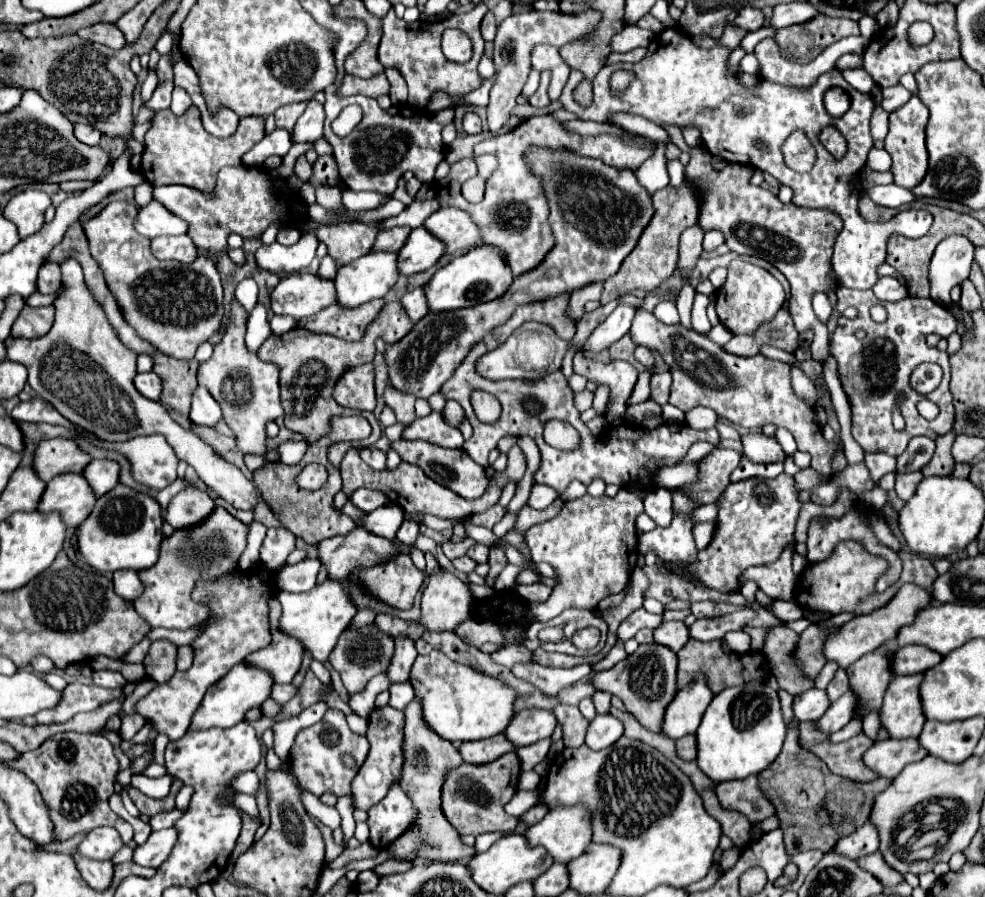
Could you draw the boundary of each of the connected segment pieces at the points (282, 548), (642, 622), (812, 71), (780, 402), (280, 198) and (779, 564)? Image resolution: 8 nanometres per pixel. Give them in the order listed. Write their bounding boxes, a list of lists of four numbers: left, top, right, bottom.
[[134,528,296,740],[618,608,662,642],[754,36,868,88],[630,308,836,476],[154,164,304,254],[739,548,798,600]]

